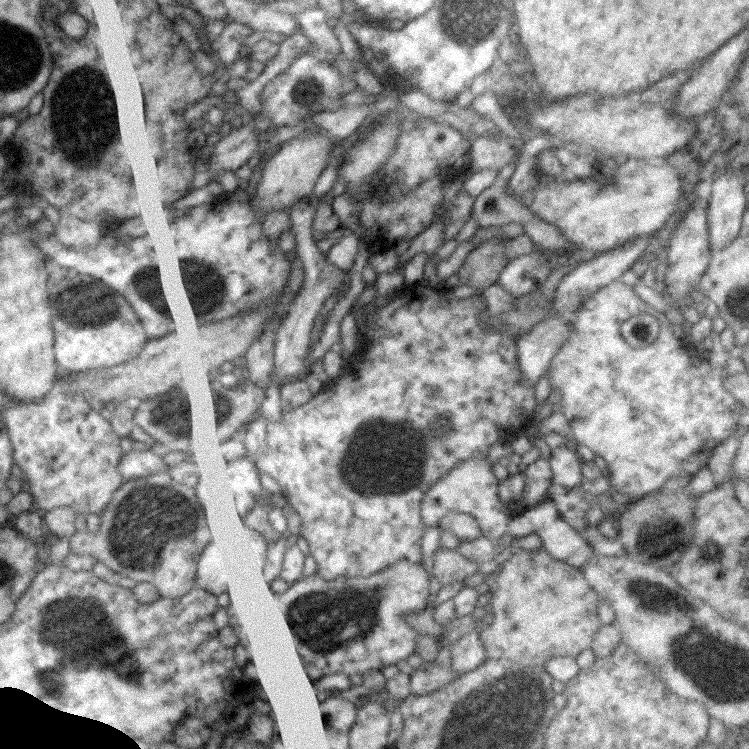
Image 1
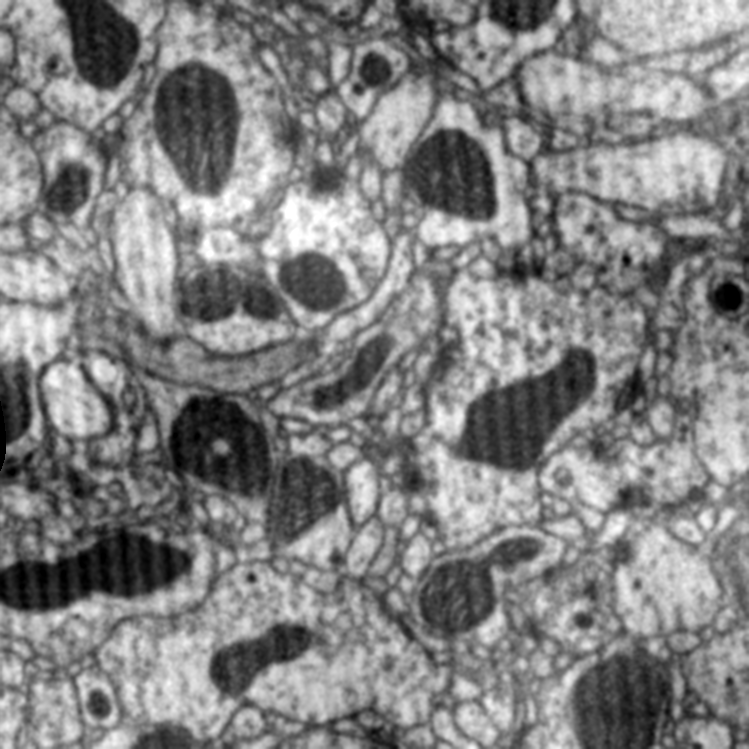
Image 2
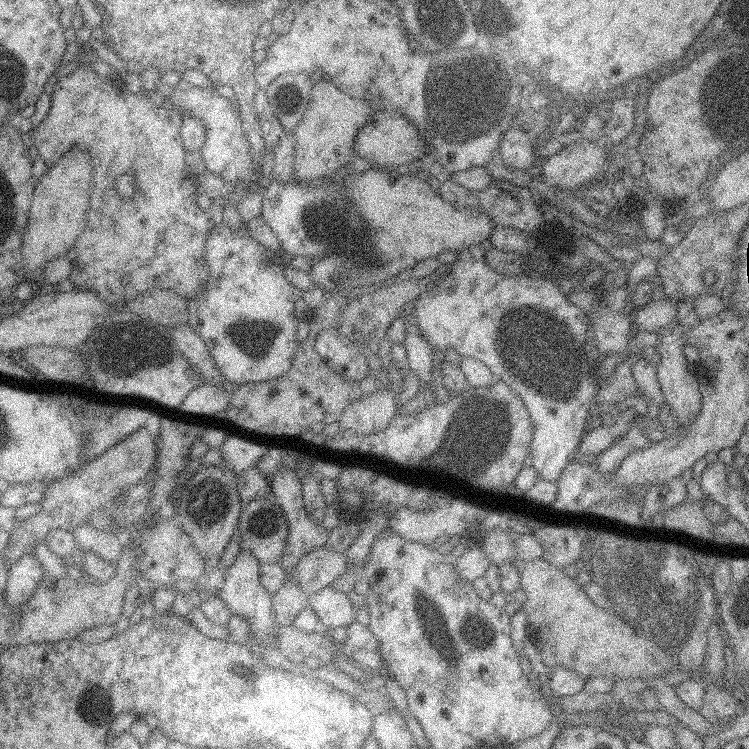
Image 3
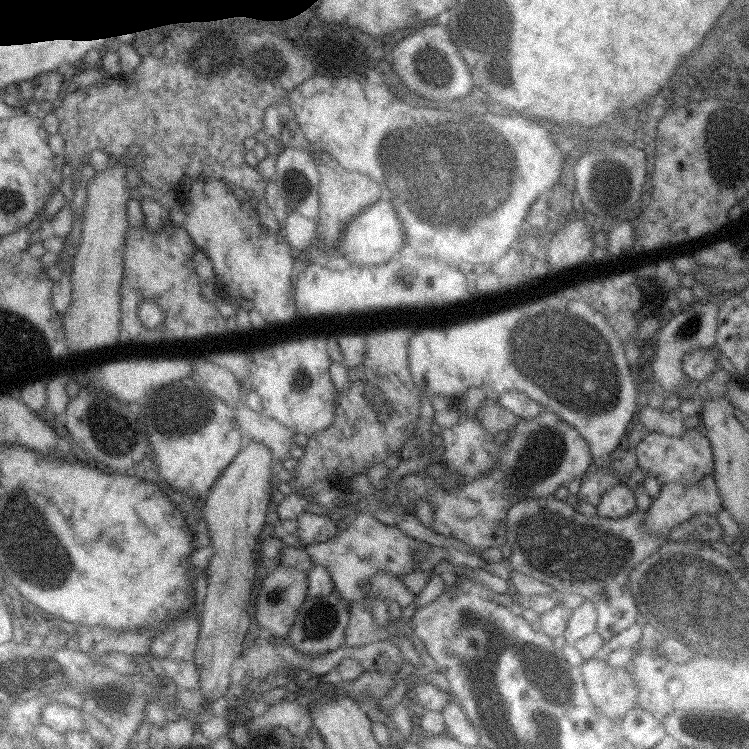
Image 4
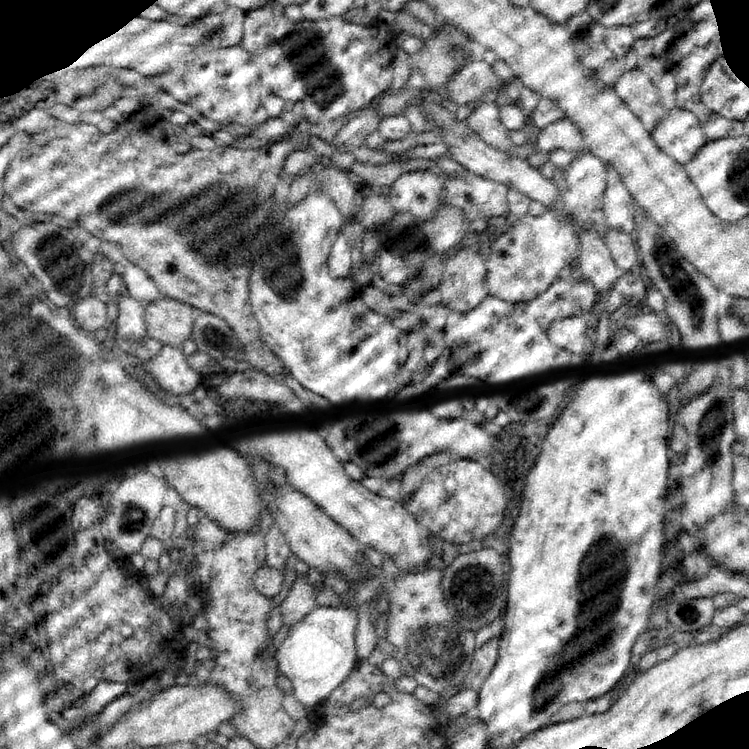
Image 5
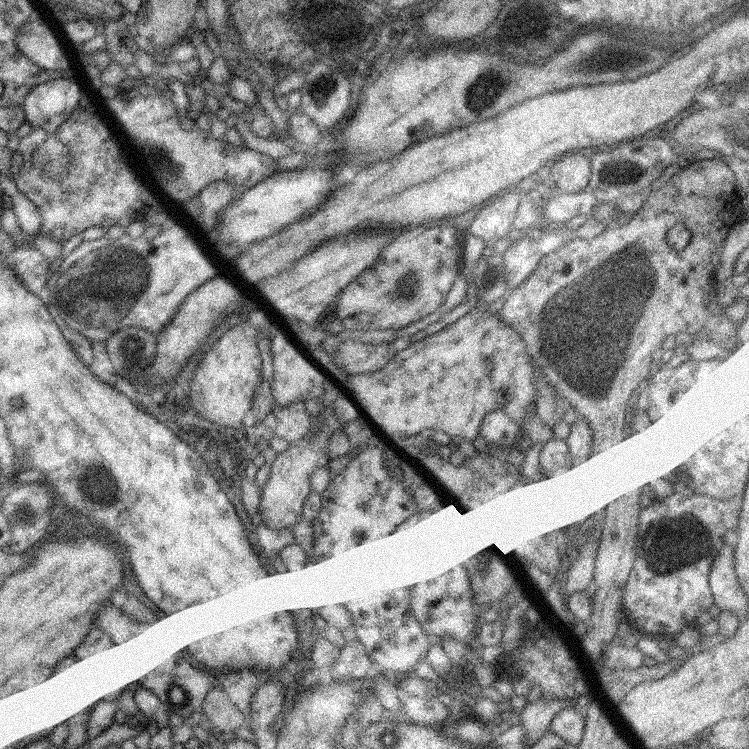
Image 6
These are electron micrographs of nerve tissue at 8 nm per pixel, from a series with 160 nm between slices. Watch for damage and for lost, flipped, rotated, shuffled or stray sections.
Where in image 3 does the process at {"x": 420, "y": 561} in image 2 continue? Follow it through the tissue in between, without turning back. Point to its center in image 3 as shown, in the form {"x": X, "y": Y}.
{"x": 334, "y": 610}

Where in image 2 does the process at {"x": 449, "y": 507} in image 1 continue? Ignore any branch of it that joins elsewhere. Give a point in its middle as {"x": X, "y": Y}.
{"x": 668, "y": 472}

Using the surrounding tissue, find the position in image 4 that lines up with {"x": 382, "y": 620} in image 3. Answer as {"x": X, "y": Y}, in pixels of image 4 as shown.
{"x": 458, "y": 694}

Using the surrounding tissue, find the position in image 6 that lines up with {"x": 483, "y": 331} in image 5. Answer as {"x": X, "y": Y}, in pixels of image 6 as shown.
{"x": 387, "y": 498}

